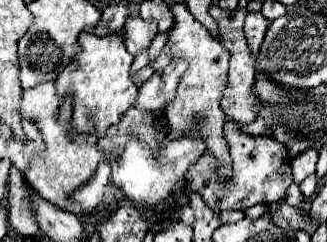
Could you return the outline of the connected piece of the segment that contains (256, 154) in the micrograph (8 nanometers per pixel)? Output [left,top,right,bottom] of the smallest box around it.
[186,124,292,212]

